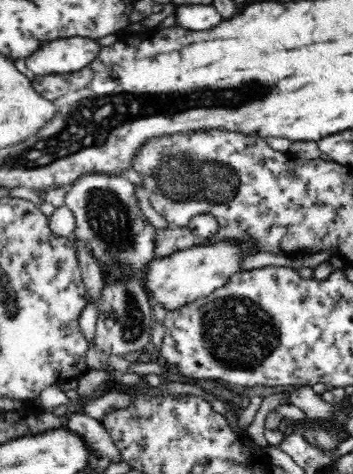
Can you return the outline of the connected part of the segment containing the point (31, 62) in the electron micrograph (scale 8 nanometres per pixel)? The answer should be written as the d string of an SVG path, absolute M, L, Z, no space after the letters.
M62 37L56 39L34 52L25 59L25 65L33 74L51 74L51 72L77 72L91 64L101 45L98 39L91 37Z

